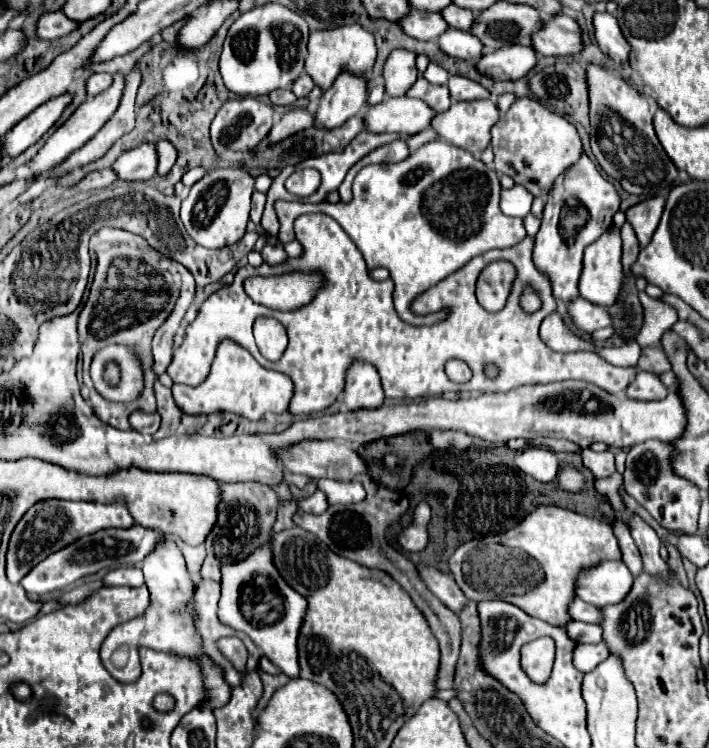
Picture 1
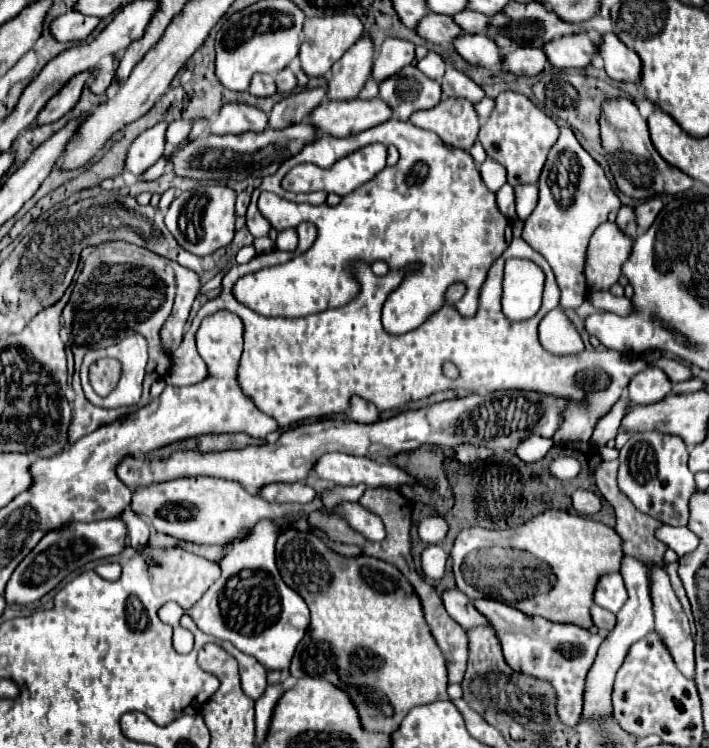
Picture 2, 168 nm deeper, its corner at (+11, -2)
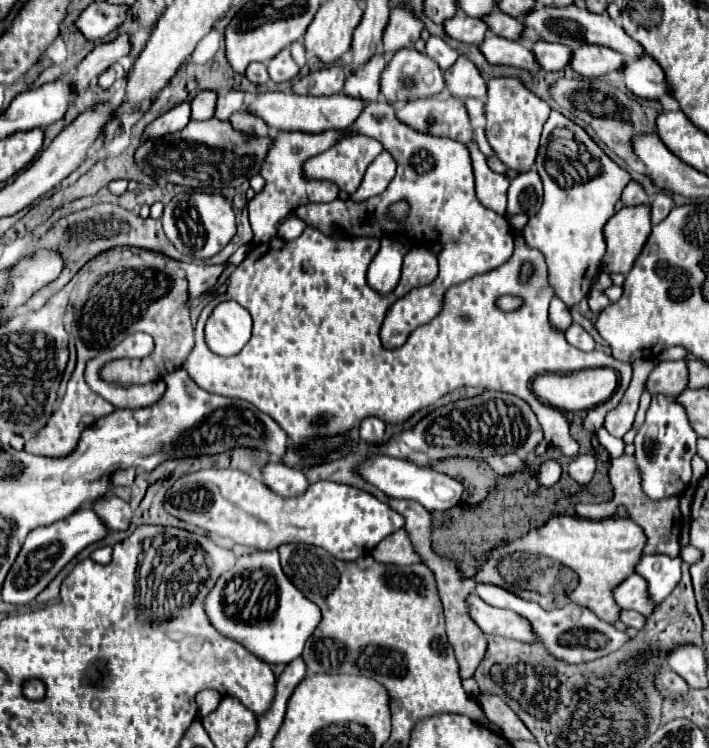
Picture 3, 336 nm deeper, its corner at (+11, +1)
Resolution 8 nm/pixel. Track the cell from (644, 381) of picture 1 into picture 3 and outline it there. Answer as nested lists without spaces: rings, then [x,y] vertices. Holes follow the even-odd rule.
[[[663,360],[655,366],[655,370],[649,374],[647,388],[651,394],[669,394],[679,396],[687,384],[689,384],[689,370],[685,366],[685,360]]]

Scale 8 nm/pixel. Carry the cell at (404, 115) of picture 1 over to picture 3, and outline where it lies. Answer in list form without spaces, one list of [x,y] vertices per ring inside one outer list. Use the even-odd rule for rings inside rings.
[[[343,90],[333,96],[299,96],[299,94],[283,94],[283,92],[263,92],[249,106],[247,112],[259,116],[269,128],[289,132],[325,132],[325,130],[345,130],[351,126],[353,118],[357,118],[363,110],[363,102],[357,98],[347,98]]]

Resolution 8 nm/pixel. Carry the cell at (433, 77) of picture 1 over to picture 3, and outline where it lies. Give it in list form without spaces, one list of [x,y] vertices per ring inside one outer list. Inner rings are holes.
[[[431,36],[431,38],[427,40],[427,56],[433,58],[433,60],[439,64],[439,68],[445,72],[445,70],[457,60],[459,52],[453,50],[445,40],[441,40],[441,38],[437,38],[437,36]]]

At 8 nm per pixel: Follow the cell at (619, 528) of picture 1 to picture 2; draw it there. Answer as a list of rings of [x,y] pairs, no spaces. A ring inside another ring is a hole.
[[[625,555],[621,561],[621,577],[625,581],[629,599],[623,605],[623,609],[617,613],[617,623],[613,627],[613,631],[609,631],[609,635],[605,637],[605,641],[599,647],[597,659],[591,665],[587,679],[585,679],[585,699],[583,699],[583,719],[589,723],[597,723],[603,725],[611,715],[613,715],[613,685],[615,685],[615,673],[621,667],[625,653],[629,649],[629,645],[641,637],[645,637],[645,633],[653,631],[653,605],[651,605],[651,597],[649,597],[649,579],[647,579],[647,567],[635,559]]]

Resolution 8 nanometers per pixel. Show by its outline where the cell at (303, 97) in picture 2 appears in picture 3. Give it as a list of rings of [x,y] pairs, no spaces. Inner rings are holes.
[[[331,66],[315,70],[301,80],[295,82],[297,94],[313,94],[313,96],[331,96],[341,92],[343,82],[347,78],[347,70],[343,66]]]

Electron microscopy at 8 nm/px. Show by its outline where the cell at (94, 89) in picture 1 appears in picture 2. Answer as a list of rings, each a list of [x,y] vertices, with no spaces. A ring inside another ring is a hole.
[[[103,71],[103,73],[99,73],[99,75],[93,79],[93,83],[89,85],[89,89],[91,89],[91,93],[95,93],[95,95],[103,95],[103,93],[107,91],[107,87],[111,85],[111,81],[113,81],[113,71]]]

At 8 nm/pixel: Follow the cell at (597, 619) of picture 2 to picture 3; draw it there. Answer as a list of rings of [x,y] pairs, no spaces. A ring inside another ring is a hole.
[[[623,610],[623,612],[621,612],[621,620],[623,620],[625,624],[629,624],[631,628],[635,628],[635,630],[645,628],[645,622],[647,622],[647,618],[645,618],[643,614],[633,612],[633,610]]]

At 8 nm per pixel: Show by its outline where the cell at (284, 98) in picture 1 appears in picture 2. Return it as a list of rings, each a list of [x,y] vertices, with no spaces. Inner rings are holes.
[[[255,73],[253,79],[251,79],[249,93],[251,93],[253,97],[271,97],[271,95],[275,95],[275,81],[273,81],[273,75]]]

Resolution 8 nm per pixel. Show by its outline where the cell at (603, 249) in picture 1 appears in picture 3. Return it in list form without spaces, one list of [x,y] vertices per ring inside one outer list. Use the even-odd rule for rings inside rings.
[[[649,204],[621,208],[605,226],[607,252],[603,258],[603,270],[627,274],[641,254],[651,228]]]

